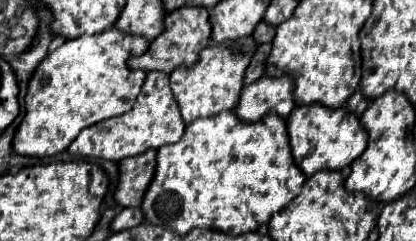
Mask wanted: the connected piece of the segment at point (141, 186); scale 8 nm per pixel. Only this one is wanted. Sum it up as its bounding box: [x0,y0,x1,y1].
[115,148,157,208]

